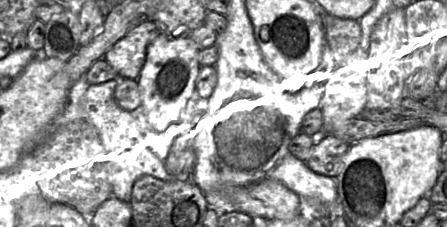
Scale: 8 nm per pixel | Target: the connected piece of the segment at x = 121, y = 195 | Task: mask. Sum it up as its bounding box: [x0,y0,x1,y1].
[84,80,172,202]

